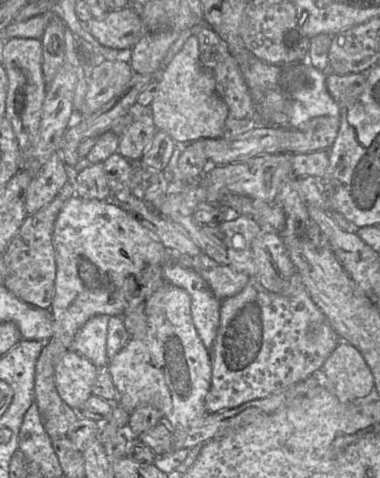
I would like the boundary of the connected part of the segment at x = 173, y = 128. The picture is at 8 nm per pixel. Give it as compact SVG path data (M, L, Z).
M191 35L180 51L161 69L157 92L148 110L157 130L167 133L178 145L221 137L228 107L215 90L212 71L200 63L199 44L195 35Z

